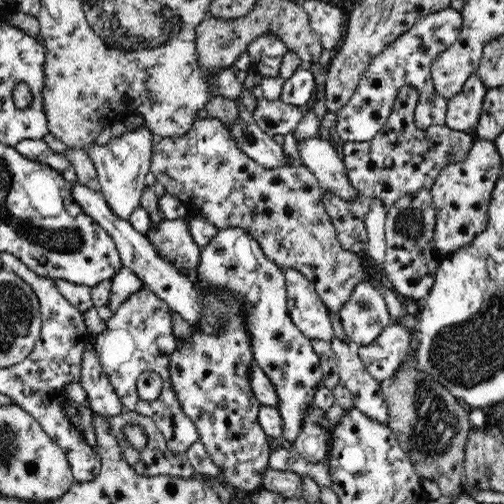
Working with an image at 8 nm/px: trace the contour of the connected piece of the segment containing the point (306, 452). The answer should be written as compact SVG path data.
M306 421L294 445L309 462L318 462L329 447L329 435L325 426Z

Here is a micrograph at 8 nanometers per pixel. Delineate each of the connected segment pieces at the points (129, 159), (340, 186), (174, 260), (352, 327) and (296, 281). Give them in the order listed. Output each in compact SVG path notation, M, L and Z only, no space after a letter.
M148 127L135 132L126 132L118 138L112 138L105 144L96 141L85 146L84 151L94 163L101 189L108 208L120 220L130 220L132 212L141 204L141 194L146 186L144 176L151 170L152 143L157 139Z
M320 135L300 137L297 150L302 164L312 170L320 186L344 199L355 197L355 190L350 186L345 169L345 159L338 156L334 146Z
M184 218L160 219L145 232L160 259L171 263L177 271L188 277L197 270L201 247L188 232Z
M364 280L352 292L352 298L340 310L340 320L345 333L359 346L368 346L392 323L390 312L380 288Z
M294 269L284 271L284 274L291 319L304 336L330 343L334 338L334 328L328 309L318 296L314 283Z

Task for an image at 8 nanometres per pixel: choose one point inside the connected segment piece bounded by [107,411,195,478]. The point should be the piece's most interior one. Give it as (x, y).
(156, 458)

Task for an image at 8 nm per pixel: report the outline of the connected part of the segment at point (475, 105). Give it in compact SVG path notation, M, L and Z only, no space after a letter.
M472 74L462 92L448 100L446 125L451 130L474 134L478 118L482 114L486 87L477 74Z

